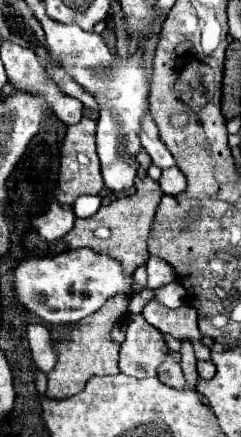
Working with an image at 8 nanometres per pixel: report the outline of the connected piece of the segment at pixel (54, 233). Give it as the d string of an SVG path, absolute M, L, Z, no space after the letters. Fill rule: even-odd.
M53 202L47 210L47 214L35 218L33 228L45 238L45 240L59 240L67 234L67 230L73 228L75 214L71 210L61 208L57 202Z

